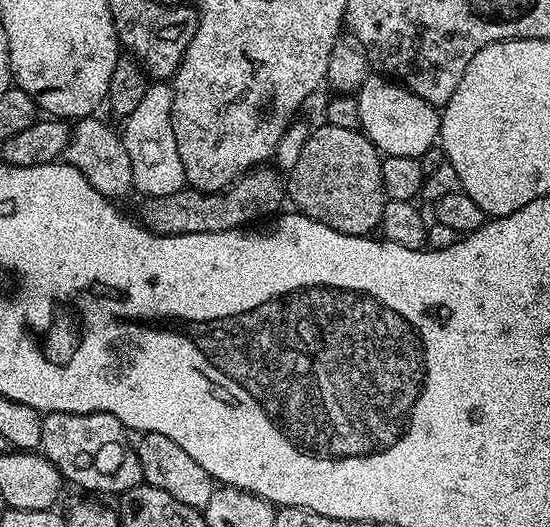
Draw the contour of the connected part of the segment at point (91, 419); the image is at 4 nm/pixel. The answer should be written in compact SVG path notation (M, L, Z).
M48 413L45 414L42 419L42 447L40 452L43 457L50 460L53 465L61 471L63 478L65 478L69 484L71 481L72 484L79 485L79 487L82 488L79 490L89 491L94 495L102 495L100 493L115 493L115 495L121 495L127 493L127 491L129 491L132 487L143 484L142 468L140 467L138 451L135 442L133 440L130 442L129 436L131 437L131 434L128 432L126 426L120 423L120 419L116 419L107 413Z

